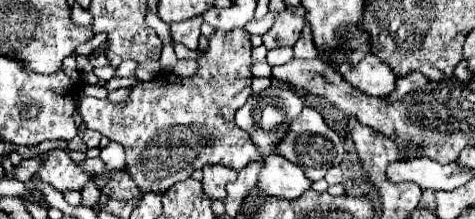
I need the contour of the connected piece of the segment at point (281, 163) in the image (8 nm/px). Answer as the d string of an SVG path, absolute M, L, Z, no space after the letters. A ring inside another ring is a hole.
M269 155L259 173L257 187L261 193L279 199L297 199L311 187L311 181L305 177L301 167L283 159L281 155Z

